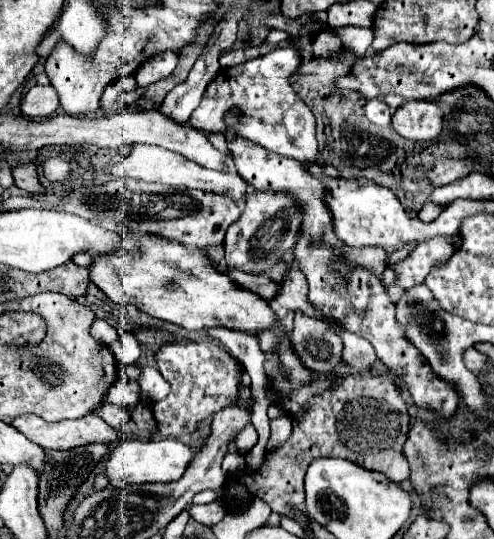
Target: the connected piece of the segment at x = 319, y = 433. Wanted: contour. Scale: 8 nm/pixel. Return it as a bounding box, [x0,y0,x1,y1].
[224,374,410,522]

